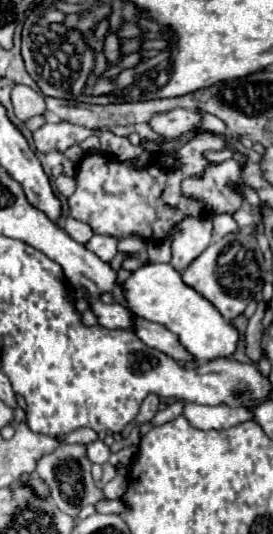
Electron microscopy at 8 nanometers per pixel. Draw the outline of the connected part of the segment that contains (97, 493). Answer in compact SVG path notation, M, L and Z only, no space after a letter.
M62 444L62 446L56 448L56 452L42 456L38 466L36 466L38 476L44 478L46 484L52 488L52 500L56 502L56 506L72 518L78 518L78 512L86 504L96 504L98 500L104 498L102 490L92 480L92 474L90 474L92 464L86 458L84 450L86 450L84 444Z

